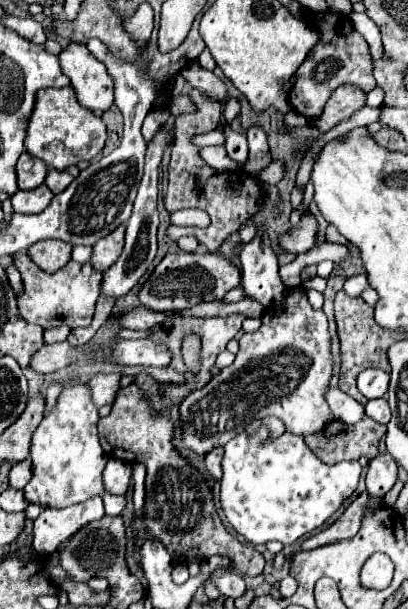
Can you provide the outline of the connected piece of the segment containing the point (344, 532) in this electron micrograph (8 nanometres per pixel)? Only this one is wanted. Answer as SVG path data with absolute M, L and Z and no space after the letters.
M363 491L347 509L345 513L327 529L323 529L321 533L309 537L307 541L303 541L303 549L315 549L315 547L323 547L323 545L331 545L343 539L351 539L357 535L357 531L361 529L361 521L365 517L369 505L369 495L367 491Z

